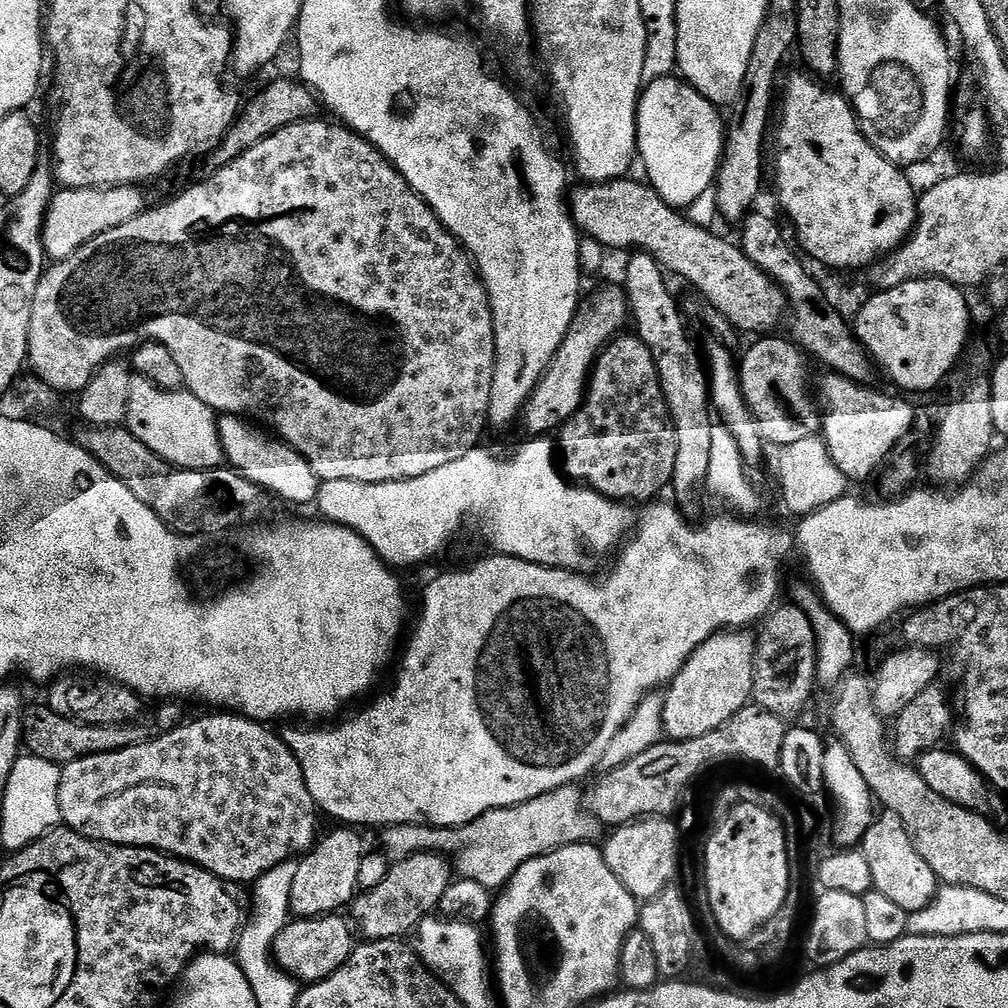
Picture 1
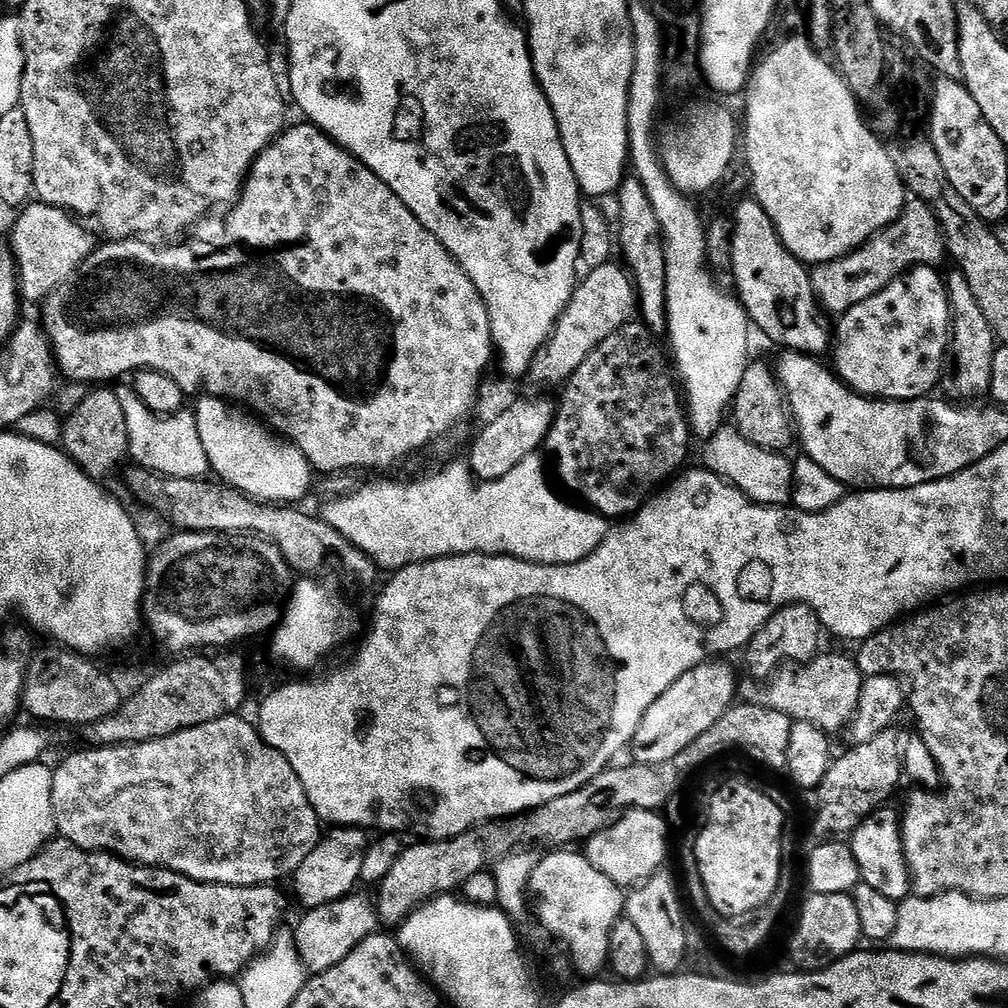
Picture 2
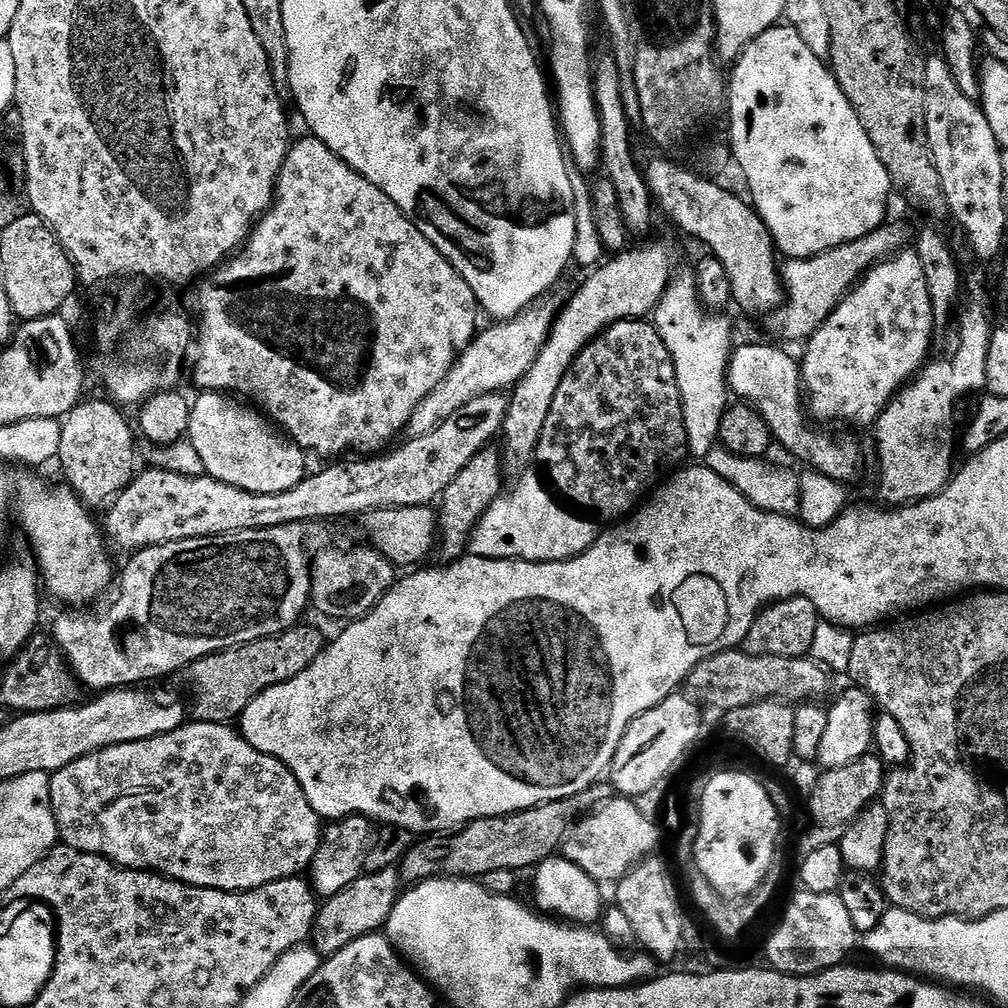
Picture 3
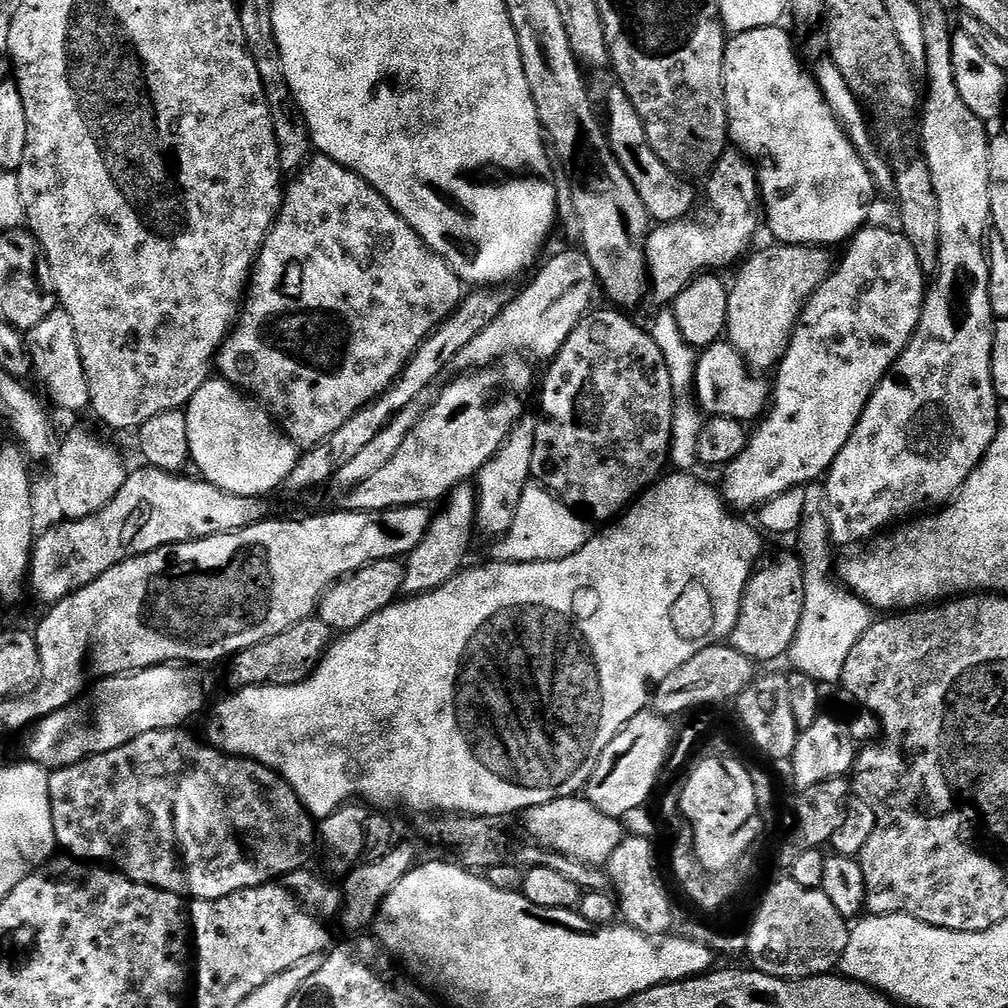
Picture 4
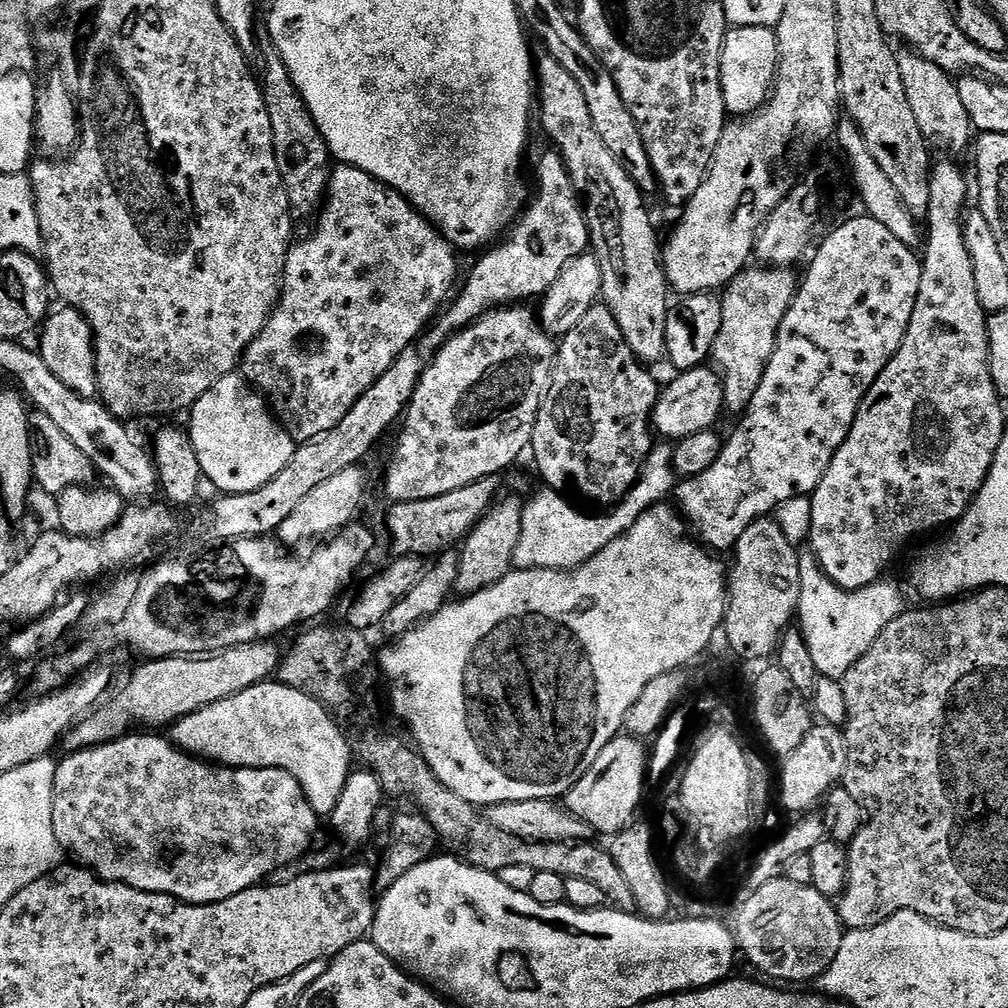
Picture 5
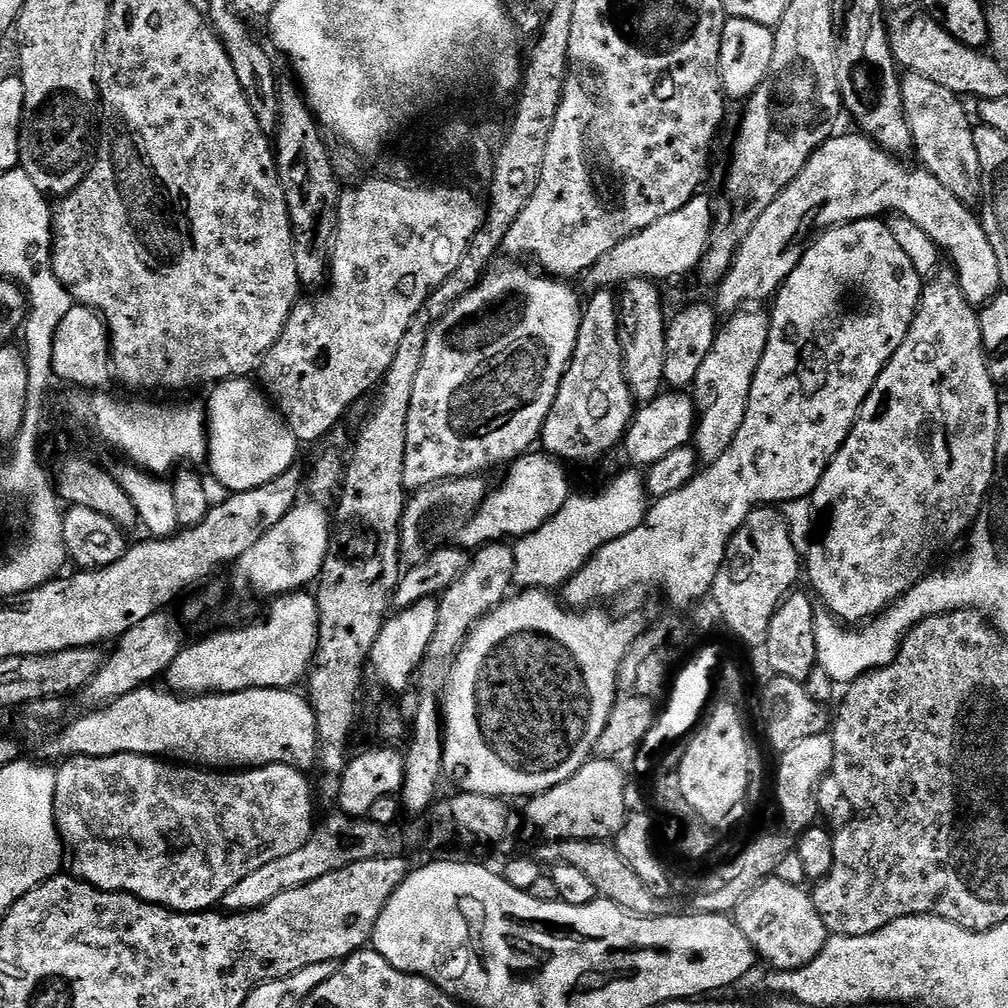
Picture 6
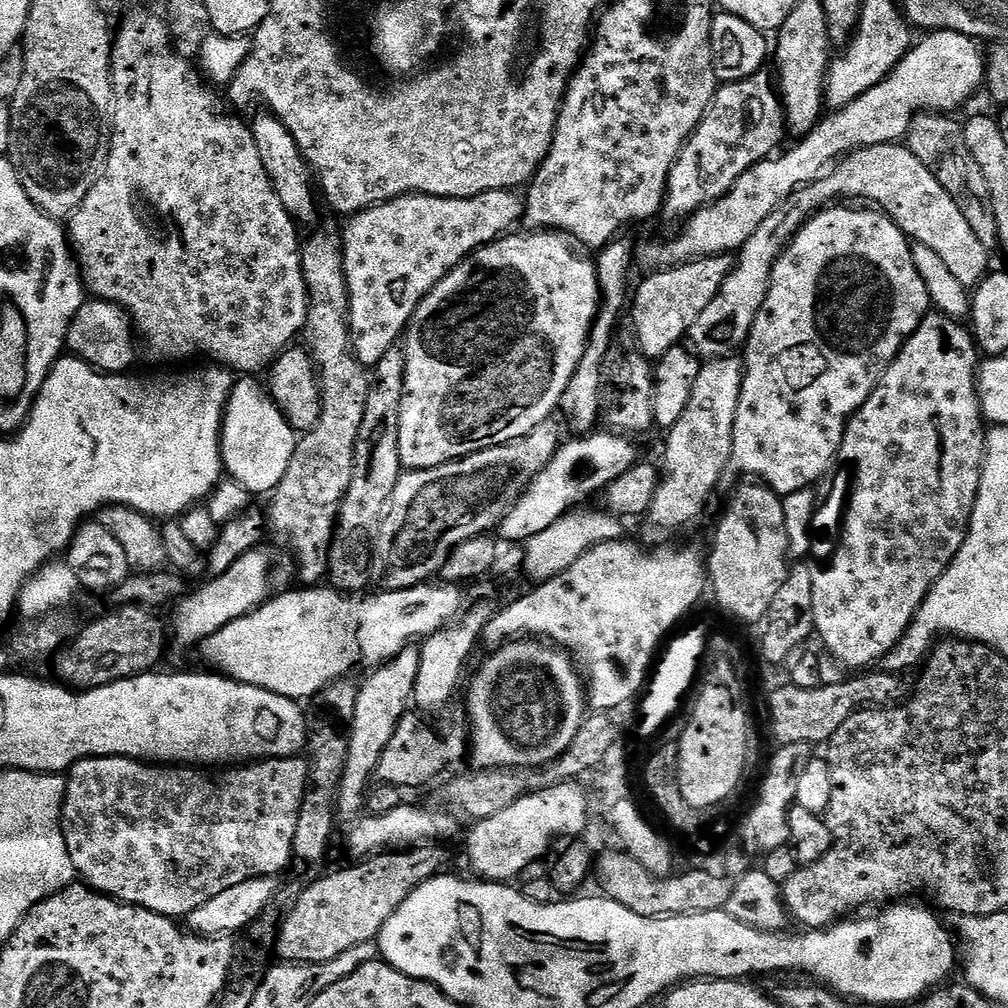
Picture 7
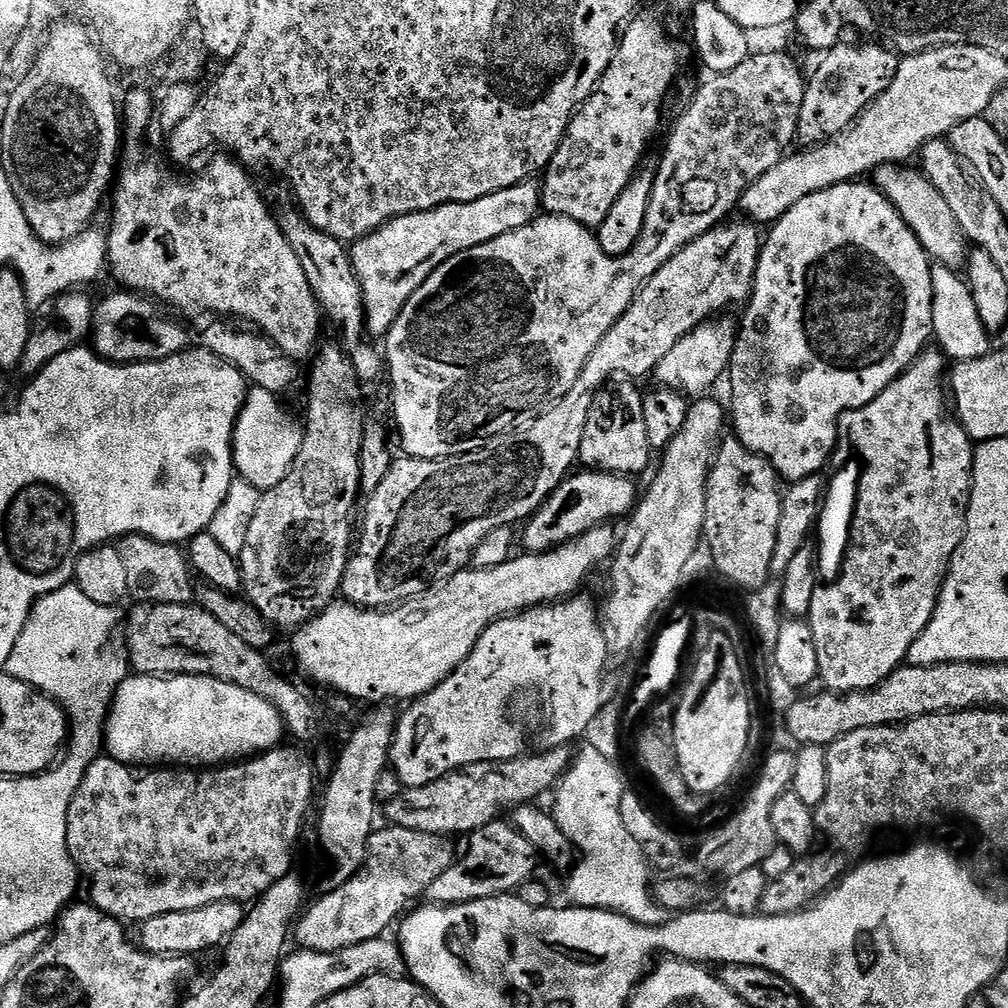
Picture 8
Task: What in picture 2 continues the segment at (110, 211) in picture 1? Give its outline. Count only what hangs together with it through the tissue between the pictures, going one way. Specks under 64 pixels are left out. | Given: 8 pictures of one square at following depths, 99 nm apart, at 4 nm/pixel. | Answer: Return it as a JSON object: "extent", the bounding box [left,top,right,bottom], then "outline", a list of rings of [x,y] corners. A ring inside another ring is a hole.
{"extent":[10,203,98,302],"outline":[[[29,203],[20,214],[21,216],[16,220],[16,225],[12,228],[12,245],[10,245],[10,251],[18,269],[18,291],[25,301],[43,302],[54,290],[58,290],[62,285],[69,283],[79,273],[80,268],[86,262],[86,258],[90,258],[90,254],[98,246],[97,233],[95,231],[92,231],[93,233],[87,232],[83,228],[85,225],[72,213],[49,204]]]}

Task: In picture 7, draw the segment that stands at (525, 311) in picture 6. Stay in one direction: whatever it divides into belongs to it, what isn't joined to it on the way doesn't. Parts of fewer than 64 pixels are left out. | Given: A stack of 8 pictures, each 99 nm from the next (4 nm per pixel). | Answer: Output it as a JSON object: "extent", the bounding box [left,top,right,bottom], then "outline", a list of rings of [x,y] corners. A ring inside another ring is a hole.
{"extent":[398,230,601,470],"outline":[[[528,230],[525,233],[525,236],[505,234],[499,240],[493,240],[491,244],[485,244],[483,248],[478,248],[469,256],[465,256],[458,266],[451,268],[436,283],[436,287],[431,288],[424,295],[422,302],[414,310],[412,319],[408,321],[408,327],[402,337],[402,351],[406,358],[406,382],[398,430],[401,469],[430,470],[451,460],[461,460],[470,454],[490,450],[490,446],[502,446],[506,442],[514,442],[530,434],[534,426],[542,426],[542,422],[553,419],[554,413],[559,409],[566,386],[570,386],[570,378],[574,378],[582,362],[588,335],[592,324],[596,321],[601,297],[600,283],[596,277],[595,263],[591,259],[587,260],[586,257],[579,256],[575,252],[577,249],[573,241],[564,233],[555,230]]]}

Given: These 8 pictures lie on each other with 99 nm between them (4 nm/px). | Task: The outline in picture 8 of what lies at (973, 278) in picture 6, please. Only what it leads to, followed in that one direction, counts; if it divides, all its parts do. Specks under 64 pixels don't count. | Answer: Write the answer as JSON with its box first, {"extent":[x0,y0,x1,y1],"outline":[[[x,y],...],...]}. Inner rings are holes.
{"extent":[654,165,970,398],"outline":[[[881,165],[874,173],[875,187],[879,188],[885,198],[895,206],[900,217],[906,222],[906,226],[910,226],[910,230],[916,235],[924,251],[935,263],[945,264],[946,267],[957,270],[963,269],[970,251],[970,244],[962,226],[958,226],[958,218],[954,218],[946,198],[938,194],[938,190],[929,182],[923,171],[908,167],[912,166]],[[724,314],[719,318],[705,320],[693,332],[683,336],[674,346],[674,350],[670,350],[670,354],[666,354],[662,362],[658,362],[654,373],[657,385],[675,388],[677,392],[683,392],[692,398],[700,398],[711,393],[708,391],[719,382],[720,376],[722,380],[732,363],[738,324],[730,317],[731,315]]]}

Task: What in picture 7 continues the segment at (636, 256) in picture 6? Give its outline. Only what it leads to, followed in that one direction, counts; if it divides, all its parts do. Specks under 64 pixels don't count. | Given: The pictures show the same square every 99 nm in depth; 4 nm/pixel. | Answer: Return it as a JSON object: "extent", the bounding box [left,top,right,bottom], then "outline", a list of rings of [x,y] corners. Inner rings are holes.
{"extent":[638,32,986,270],"outline":[[[928,32],[925,37],[925,40],[922,41],[921,44],[920,41],[913,43],[912,49],[910,49],[902,58],[902,62],[898,67],[896,67],[886,79],[882,82],[878,82],[878,86],[866,90],[866,94],[862,94],[854,102],[850,102],[845,108],[837,108],[831,114],[825,115],[820,123],[817,124],[813,132],[809,132],[807,136],[799,137],[799,139],[795,141],[796,145],[794,145],[789,152],[781,151],[775,158],[769,158],[762,162],[758,162],[750,170],[746,170],[746,174],[742,174],[742,178],[738,178],[738,182],[734,182],[732,189],[730,189],[722,199],[715,200],[713,204],[708,204],[704,208],[698,209],[693,216],[690,216],[687,220],[683,221],[681,228],[684,229],[682,229],[673,240],[664,240],[661,244],[648,244],[641,250],[641,252],[639,249],[638,264],[641,264],[644,268],[648,268],[644,270],[663,270],[665,268],[676,268],[680,264],[689,264],[690,261],[700,260],[703,256],[723,256],[725,254],[739,253],[740,247],[748,241],[750,234],[754,234],[754,230],[758,230],[758,226],[762,226],[762,222],[766,222],[766,218],[770,218],[770,214],[774,214],[774,210],[778,206],[782,206],[782,202],[786,202],[786,198],[790,198],[796,191],[798,191],[798,189],[805,188],[807,184],[812,184],[815,180],[820,179],[825,172],[829,171],[829,169],[831,169],[837,162],[843,160],[845,156],[849,156],[850,153],[856,152],[859,148],[869,148],[870,146],[878,146],[879,144],[894,144],[903,141],[905,137],[907,137],[908,128],[912,124],[912,119],[921,114],[927,112],[932,114],[955,113],[955,108],[962,107],[963,104],[979,90],[979,88],[981,91],[982,85],[984,84],[984,72],[986,69],[985,53],[982,51],[981,45],[973,40],[972,37],[963,36],[957,32]]]}

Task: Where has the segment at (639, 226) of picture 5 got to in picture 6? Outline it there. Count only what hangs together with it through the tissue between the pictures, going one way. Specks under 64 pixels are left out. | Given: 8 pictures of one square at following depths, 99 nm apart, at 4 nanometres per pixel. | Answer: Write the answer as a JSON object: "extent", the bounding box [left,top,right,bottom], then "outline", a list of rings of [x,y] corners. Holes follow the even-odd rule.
{"extent":[618,280,666,405],"outline":[[[629,280],[618,296],[618,338],[620,356],[624,359],[624,377],[632,391],[633,401],[641,405],[661,395],[665,387],[664,359],[666,358],[666,312],[660,302],[660,292],[650,280]]]}

